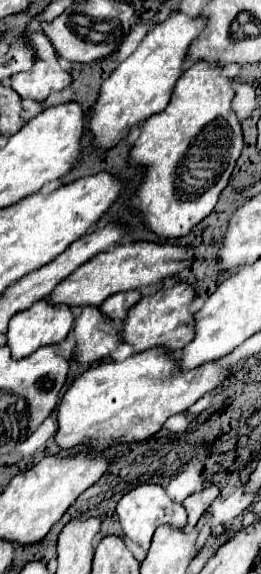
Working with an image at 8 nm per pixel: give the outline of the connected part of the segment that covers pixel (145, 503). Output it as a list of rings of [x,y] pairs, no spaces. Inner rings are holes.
[[[138,485],[136,489],[132,489],[130,493],[126,493],[120,499],[116,511],[118,511],[120,525],[126,533],[126,537],[132,539],[134,543],[142,545],[144,549],[150,547],[156,527],[160,527],[160,525],[174,525],[174,529],[186,527],[186,509],[180,503],[172,501],[160,485]]]

